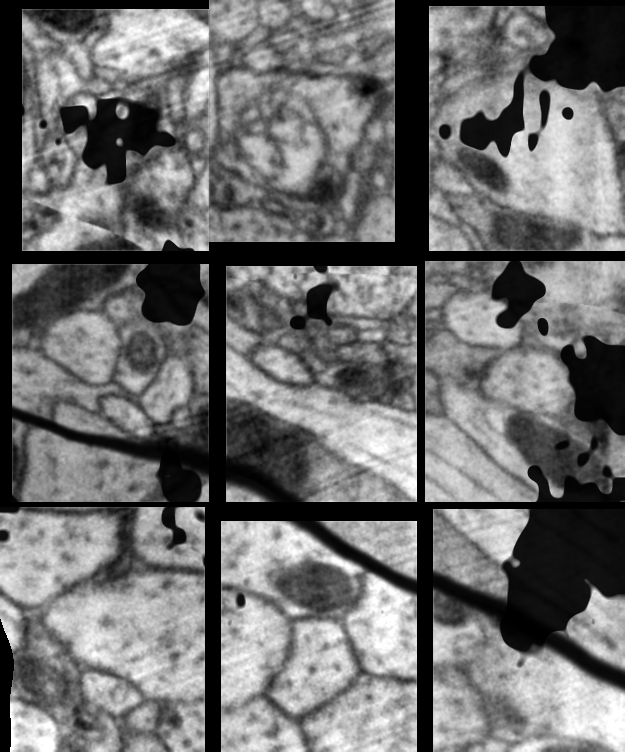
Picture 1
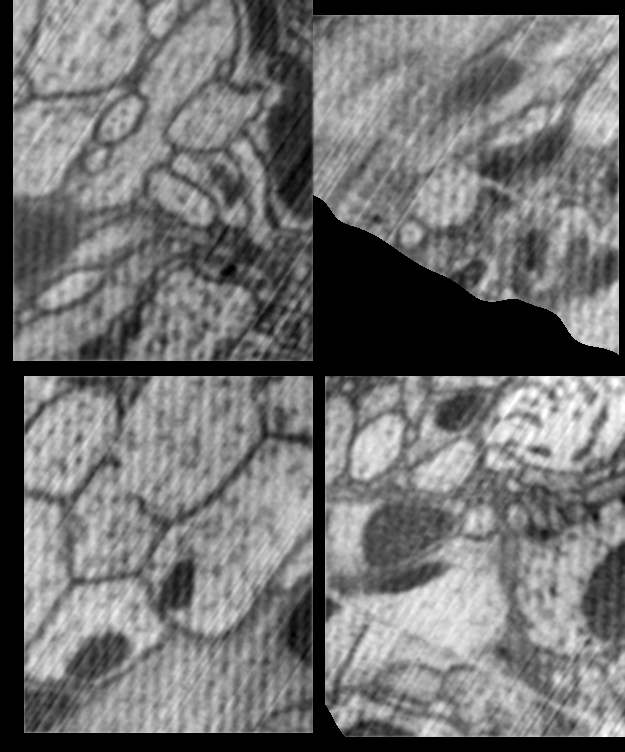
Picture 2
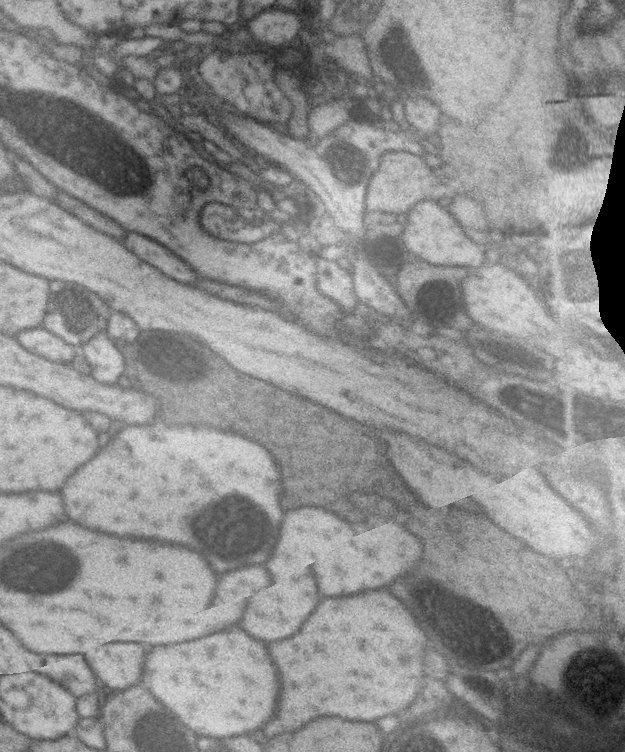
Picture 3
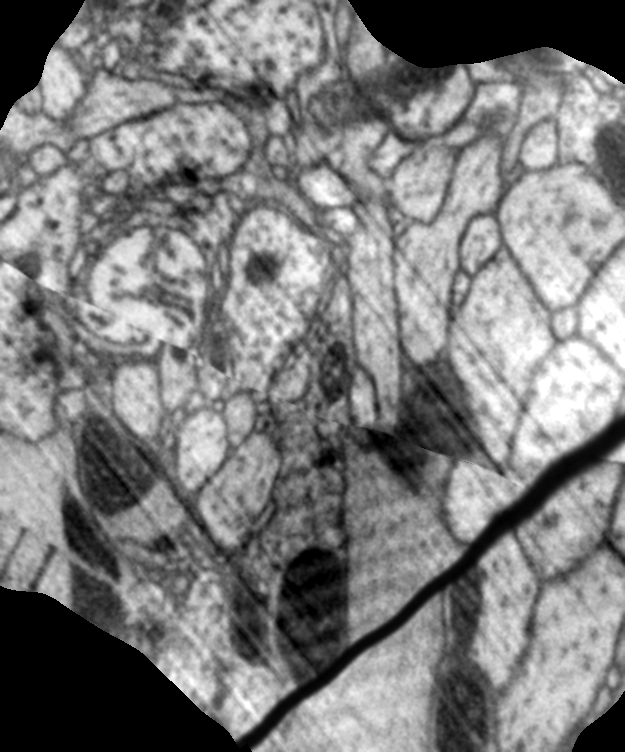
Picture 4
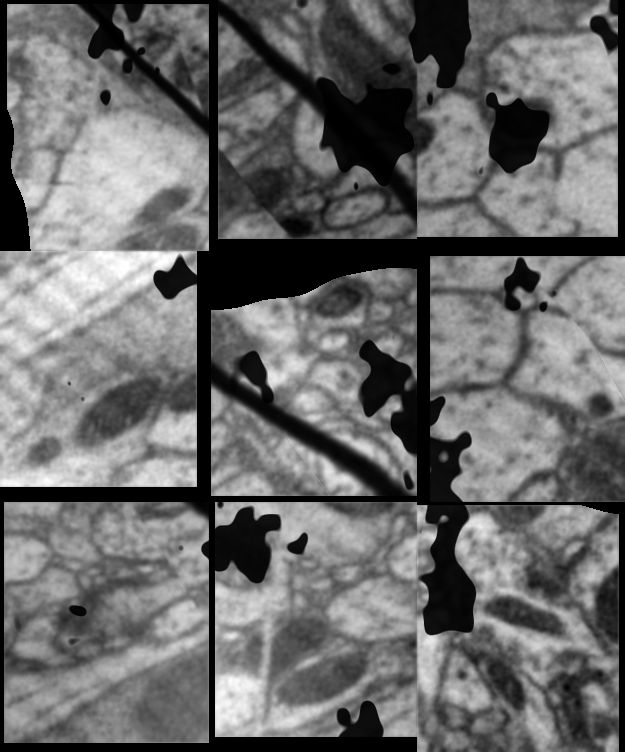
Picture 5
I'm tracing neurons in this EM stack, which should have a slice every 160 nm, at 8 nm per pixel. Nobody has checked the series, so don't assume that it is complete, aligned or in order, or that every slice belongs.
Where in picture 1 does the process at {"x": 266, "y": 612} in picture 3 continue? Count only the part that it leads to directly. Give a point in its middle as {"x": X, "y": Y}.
{"x": 320, "y": 665}

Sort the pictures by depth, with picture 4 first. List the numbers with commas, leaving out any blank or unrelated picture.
4, 2, 5, 1, 3

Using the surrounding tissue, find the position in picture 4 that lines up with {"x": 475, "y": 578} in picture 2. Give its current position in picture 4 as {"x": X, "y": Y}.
{"x": 26, "y": 435}

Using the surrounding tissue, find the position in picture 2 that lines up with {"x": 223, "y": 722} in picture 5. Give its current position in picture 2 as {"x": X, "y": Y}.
{"x": 428, "y": 191}

